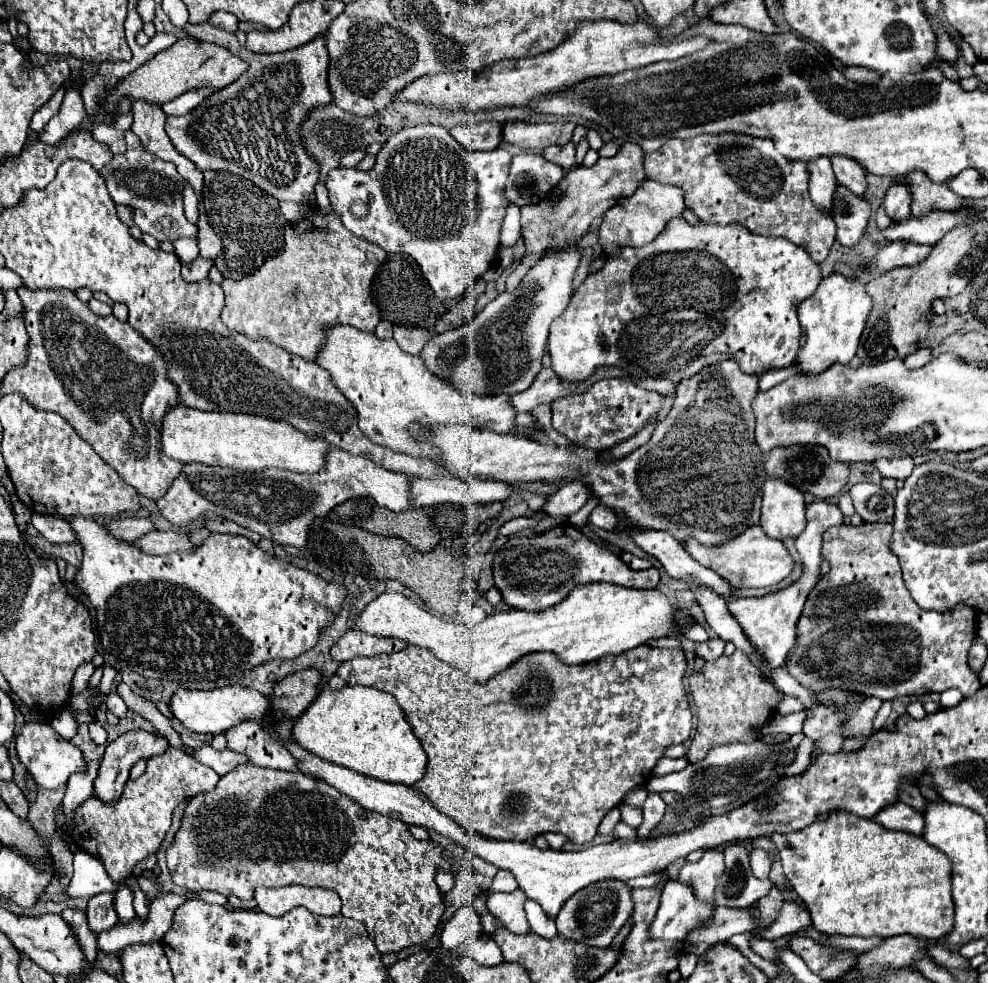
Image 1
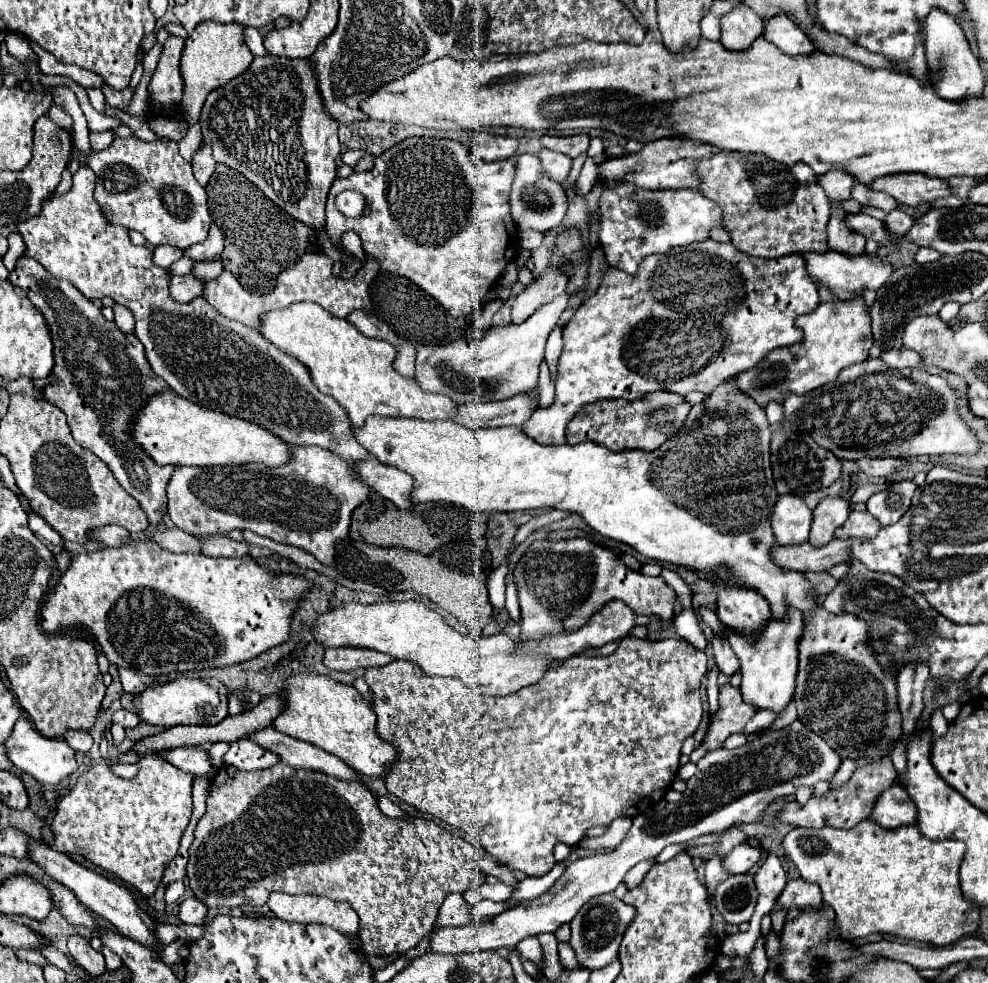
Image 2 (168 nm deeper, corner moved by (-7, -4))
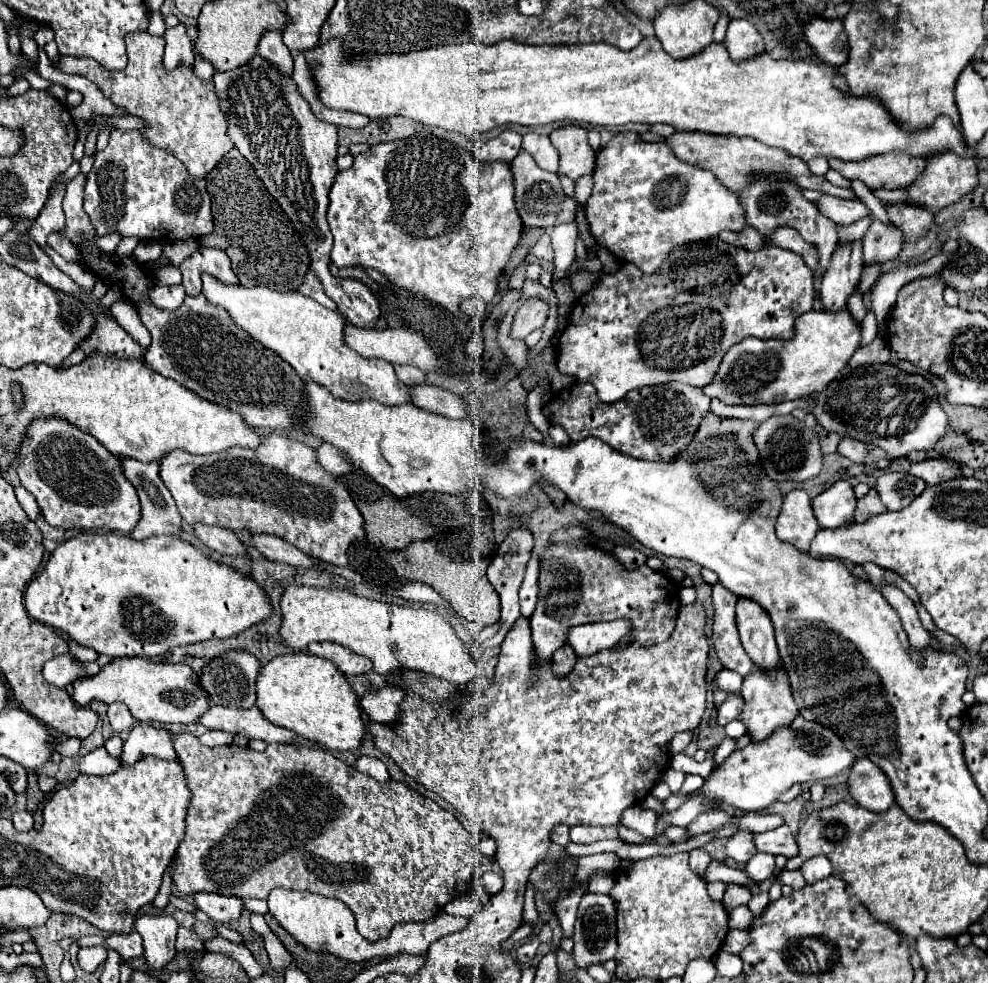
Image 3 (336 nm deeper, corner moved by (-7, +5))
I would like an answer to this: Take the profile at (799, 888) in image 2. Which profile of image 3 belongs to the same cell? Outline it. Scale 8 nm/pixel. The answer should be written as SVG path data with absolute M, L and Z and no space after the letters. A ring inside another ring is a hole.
M811 857L801 865L801 871L803 871L803 877L807 879L807 883L813 883L813 881L821 881L821 879L829 877L833 873L833 867L827 857Z

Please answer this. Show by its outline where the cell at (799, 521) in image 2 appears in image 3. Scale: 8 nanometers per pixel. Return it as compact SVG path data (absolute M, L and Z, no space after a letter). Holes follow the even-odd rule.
M795 489L783 497L783 509L777 519L777 537L793 543L799 551L809 551L813 537L819 531L811 499L805 491Z

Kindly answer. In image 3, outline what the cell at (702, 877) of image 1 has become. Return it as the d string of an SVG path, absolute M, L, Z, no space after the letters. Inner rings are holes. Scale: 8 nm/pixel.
M781 825L773 831L757 833L755 835L755 847L757 847L757 851L765 851L771 855L785 855L787 859L795 857L799 853L797 839L787 825Z

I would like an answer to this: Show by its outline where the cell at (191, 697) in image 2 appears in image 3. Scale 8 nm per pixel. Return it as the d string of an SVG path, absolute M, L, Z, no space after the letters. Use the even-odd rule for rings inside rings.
M115 657L111 663L103 665L97 675L93 677L81 677L73 681L73 699L77 705L87 705L91 699L101 701L105 705L109 703L125 703L131 711L131 715L137 721L159 721L159 723L195 723L201 713L205 713L205 707L209 707L209 697L201 685L197 685L197 673L185 665L185 663L155 663L147 657Z

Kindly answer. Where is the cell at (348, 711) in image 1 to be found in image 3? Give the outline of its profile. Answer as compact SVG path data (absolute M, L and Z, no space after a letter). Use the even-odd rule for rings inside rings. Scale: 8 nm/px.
M305 651L277 655L267 665L261 667L255 689L257 689L257 707L261 709L263 717L267 721L271 721L273 725L285 727L285 729L297 733L299 737L315 741L321 747L327 747L331 751L351 751L361 745L365 731L363 731L363 723L361 723L361 711L357 709L357 695L353 693L351 685L343 677L343 673L331 661L305 653Z

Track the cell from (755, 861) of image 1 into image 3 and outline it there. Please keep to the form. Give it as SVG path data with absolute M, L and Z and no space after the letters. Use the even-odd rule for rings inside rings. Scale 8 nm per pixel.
M755 853L755 857L747 863L745 873L751 877L751 881L761 883L765 881L775 869L775 857L769 853Z

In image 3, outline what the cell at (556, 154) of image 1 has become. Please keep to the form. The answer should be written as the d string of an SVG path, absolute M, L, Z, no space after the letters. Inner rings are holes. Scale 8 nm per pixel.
M527 133L523 135L523 149L535 159L535 163L545 169L545 171L557 171L559 167L559 153L551 145L547 135L537 135L537 133Z

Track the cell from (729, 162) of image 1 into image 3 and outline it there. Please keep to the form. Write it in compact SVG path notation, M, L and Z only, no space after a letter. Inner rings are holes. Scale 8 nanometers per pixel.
M753 181L753 185L749 185L749 189L745 189L745 193L739 193L741 197L741 205L745 205L745 217L747 223L753 225L763 237L767 237L773 229L785 225L785 227L793 227L797 229L803 239L807 243L811 243L817 253L819 253L819 267L817 267L817 277L821 277L825 273L825 269L831 263L835 245L837 245L837 225L833 221L829 221L825 215L819 213L817 205L807 201L801 193L801 189L797 189L797 185L793 185L791 181Z

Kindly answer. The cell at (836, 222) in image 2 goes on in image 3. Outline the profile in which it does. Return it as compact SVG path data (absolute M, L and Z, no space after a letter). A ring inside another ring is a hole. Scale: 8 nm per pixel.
M861 241L837 245L831 267L827 269L819 287L819 297L825 311L835 313L845 309L849 295L857 291L863 271L861 245Z

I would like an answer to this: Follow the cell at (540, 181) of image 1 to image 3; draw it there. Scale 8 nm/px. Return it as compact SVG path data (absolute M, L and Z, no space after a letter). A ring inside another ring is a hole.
M521 151L513 159L511 171L513 171L513 179L515 179L515 205L521 215L521 221L527 227L545 227L545 229L553 227L557 223L557 215L561 213L561 203L565 199L559 177L555 173L541 169L533 161L533 157L529 157L529 153L525 153L525 151Z

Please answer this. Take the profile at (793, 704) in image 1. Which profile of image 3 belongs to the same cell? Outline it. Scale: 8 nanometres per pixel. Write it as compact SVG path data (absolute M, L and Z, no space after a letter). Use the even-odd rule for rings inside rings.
M726 737L716 750L714 761L721 764L736 749L736 740Z

